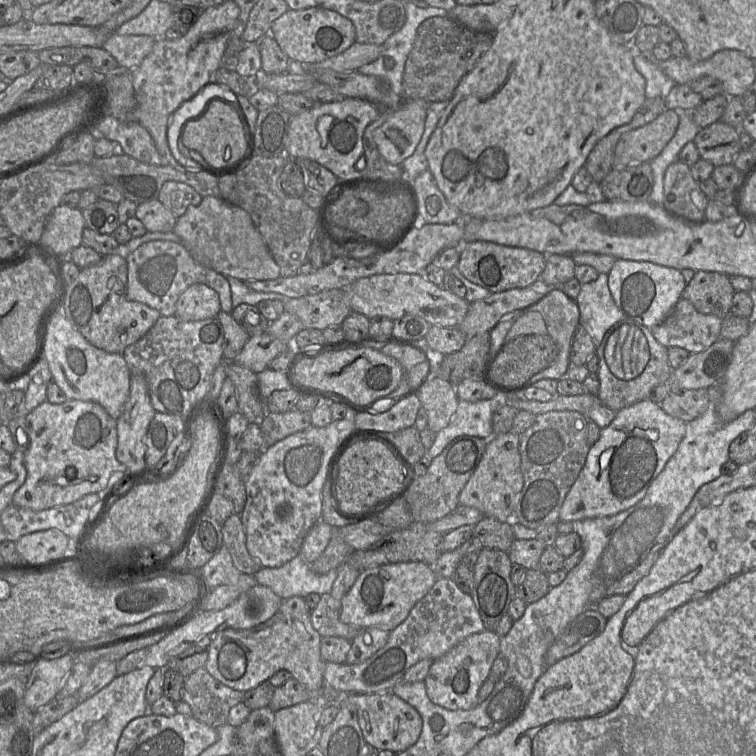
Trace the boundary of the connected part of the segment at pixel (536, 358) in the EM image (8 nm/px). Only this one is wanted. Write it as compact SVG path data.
M549 334L519 336L502 346L489 375L495 383L519 386L549 368L558 354L558 347Z

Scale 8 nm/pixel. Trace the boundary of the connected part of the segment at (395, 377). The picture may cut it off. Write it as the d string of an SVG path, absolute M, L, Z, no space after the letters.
M352 344L302 359L295 367L294 378L303 387L341 394L354 403L371 405L397 391L403 379L403 369L396 359L386 356L381 350Z

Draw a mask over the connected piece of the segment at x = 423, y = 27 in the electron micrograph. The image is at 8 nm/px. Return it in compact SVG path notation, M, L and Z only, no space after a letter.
M449 15L423 21L417 29L403 75L403 98L422 98L429 103L449 101L462 78L493 44L494 33L478 32L458 23Z

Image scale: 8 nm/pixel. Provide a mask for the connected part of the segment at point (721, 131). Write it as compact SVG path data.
M719 120L701 128L693 142L702 159L709 161L715 167L728 165L733 163L737 154L742 150L740 131L740 129Z

